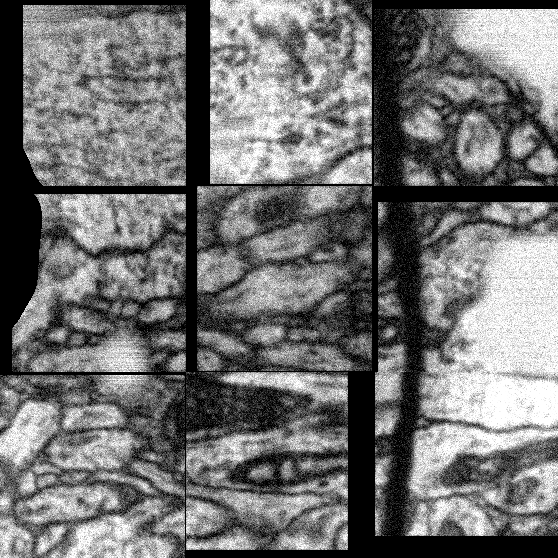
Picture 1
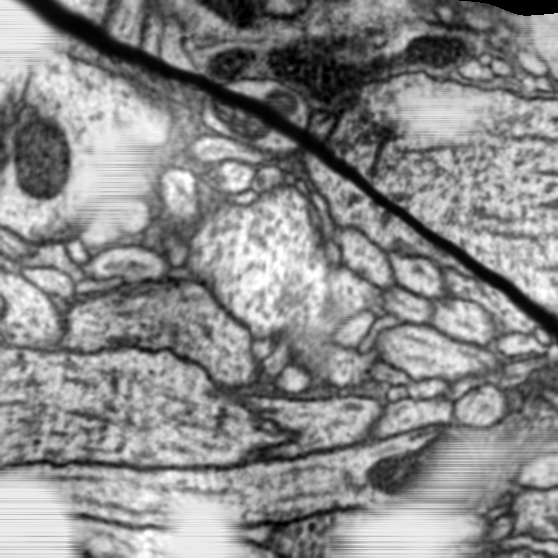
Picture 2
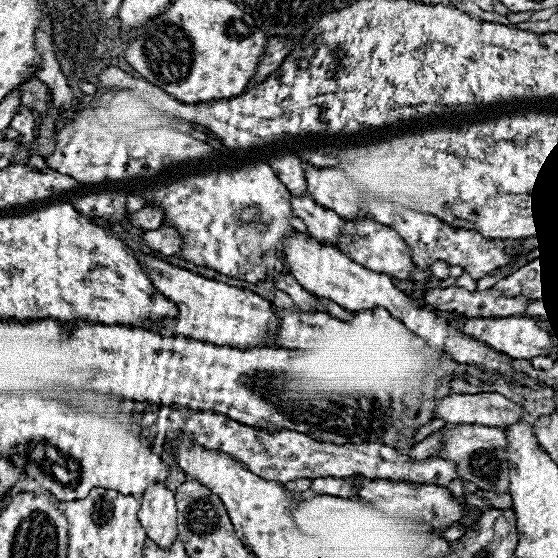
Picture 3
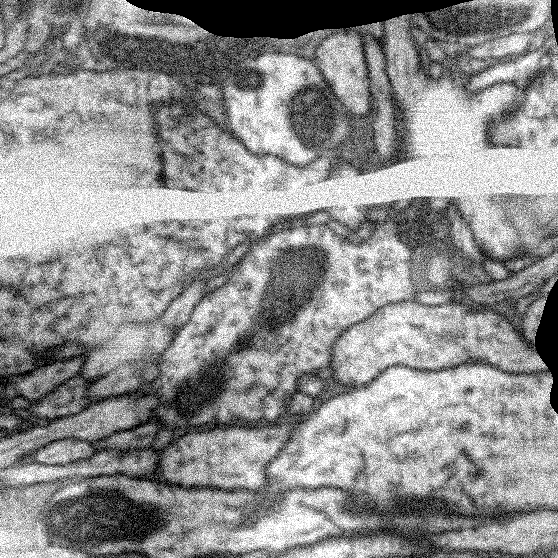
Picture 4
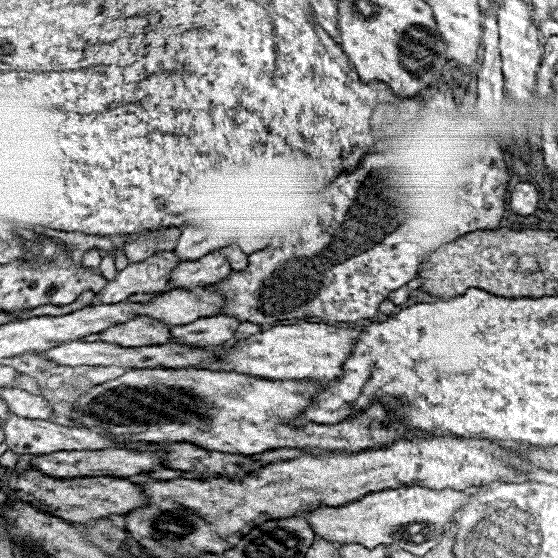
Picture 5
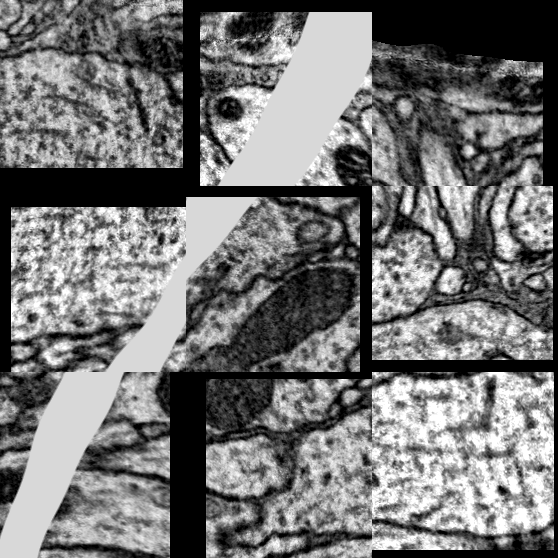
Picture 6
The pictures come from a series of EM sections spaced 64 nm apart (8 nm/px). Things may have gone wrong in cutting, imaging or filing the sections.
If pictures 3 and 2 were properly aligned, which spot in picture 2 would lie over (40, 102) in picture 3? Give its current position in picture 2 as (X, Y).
(150, 193)

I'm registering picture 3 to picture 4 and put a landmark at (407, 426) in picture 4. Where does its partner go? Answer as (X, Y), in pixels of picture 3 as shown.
(32, 247)

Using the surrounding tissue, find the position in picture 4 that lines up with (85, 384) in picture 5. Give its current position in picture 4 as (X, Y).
(32, 504)

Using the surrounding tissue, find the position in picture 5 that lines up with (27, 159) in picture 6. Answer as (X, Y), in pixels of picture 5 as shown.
(138, 85)

